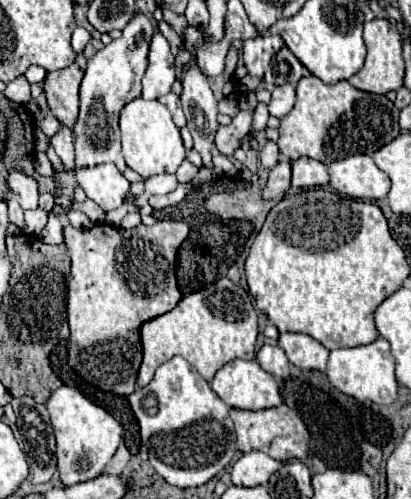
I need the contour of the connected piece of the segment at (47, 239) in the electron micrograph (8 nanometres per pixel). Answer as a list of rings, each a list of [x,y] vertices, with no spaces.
[[[53,214],[49,216],[47,220],[47,226],[41,230],[39,238],[45,242],[45,244],[63,244],[63,230],[61,230],[61,222],[59,218]]]

